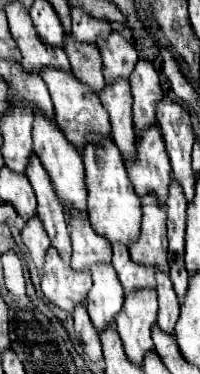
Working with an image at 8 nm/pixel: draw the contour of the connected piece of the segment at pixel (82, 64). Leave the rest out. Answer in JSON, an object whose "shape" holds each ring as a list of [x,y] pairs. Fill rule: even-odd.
{"shape":[[[66,36],[66,44],[64,50],[70,58],[70,66],[74,76],[90,86],[90,90],[94,94],[104,90],[104,76],[102,76],[102,60],[100,60],[100,52],[96,52],[98,48],[92,44],[80,44],[76,42],[72,36]]]}

